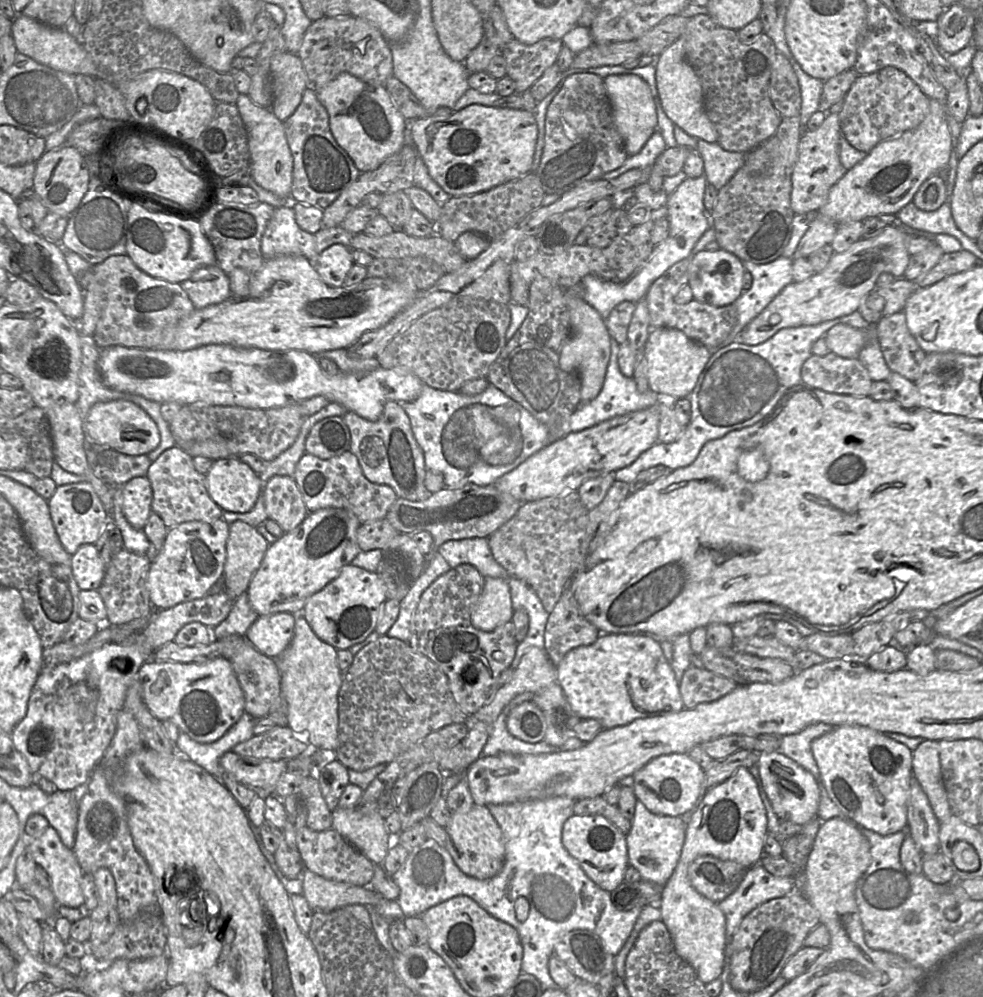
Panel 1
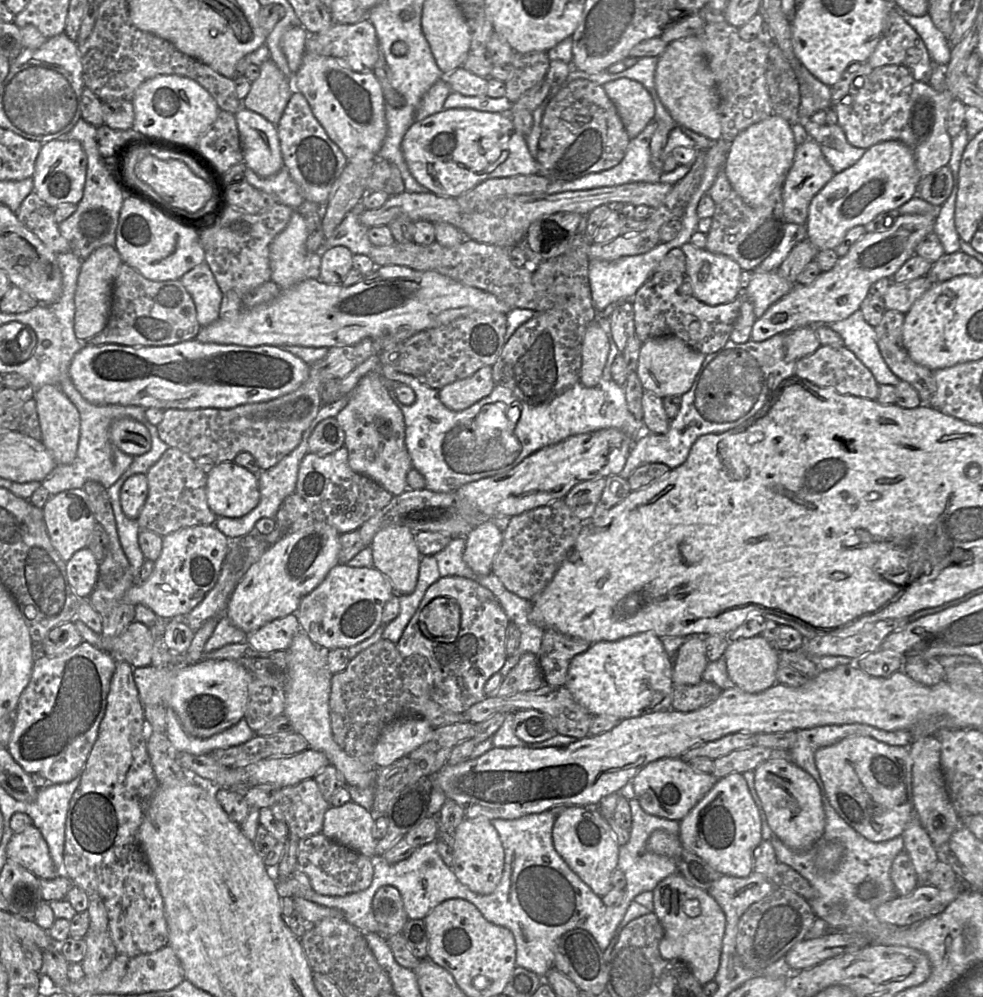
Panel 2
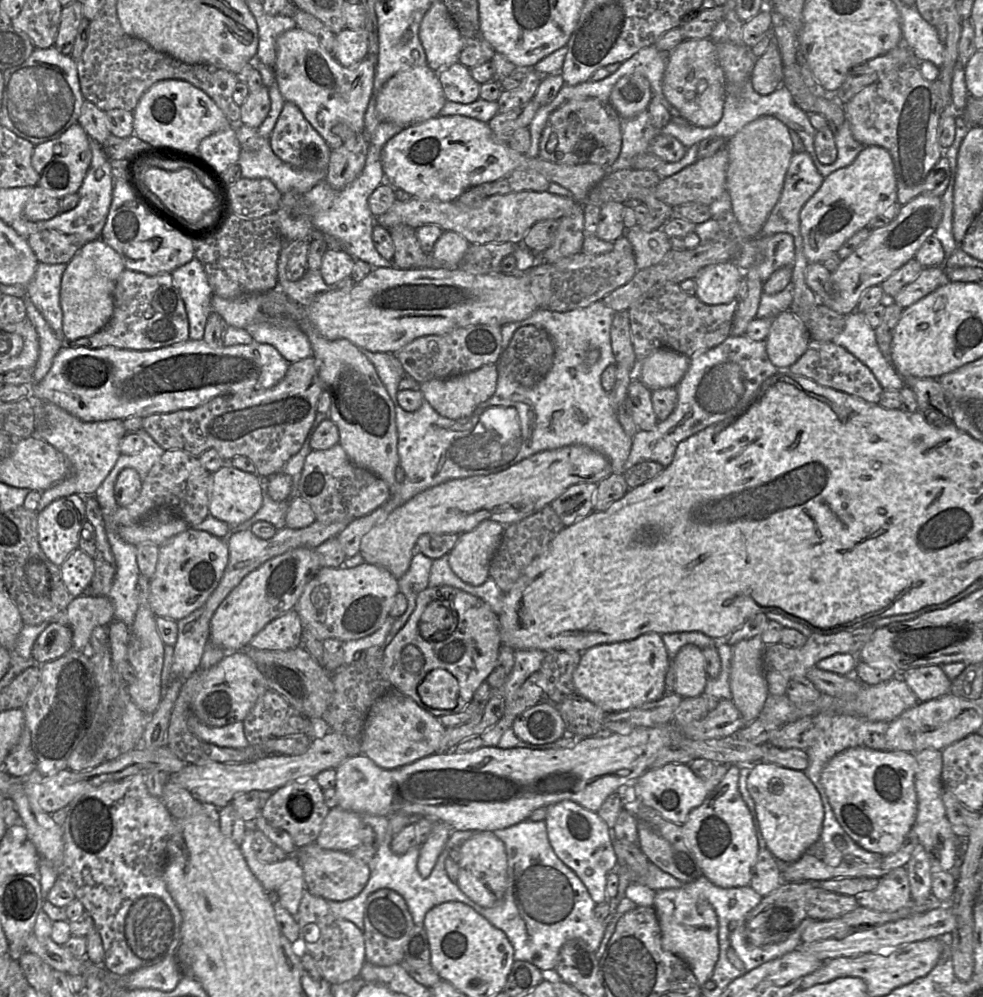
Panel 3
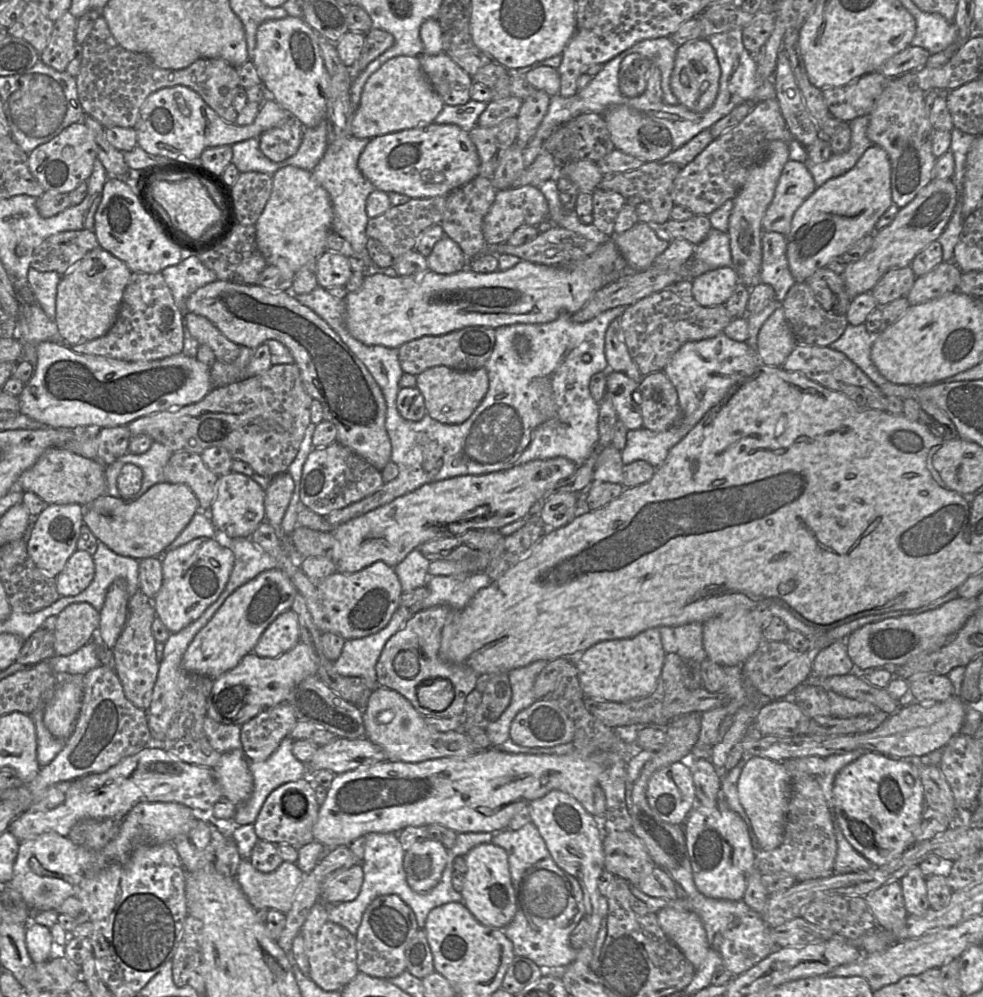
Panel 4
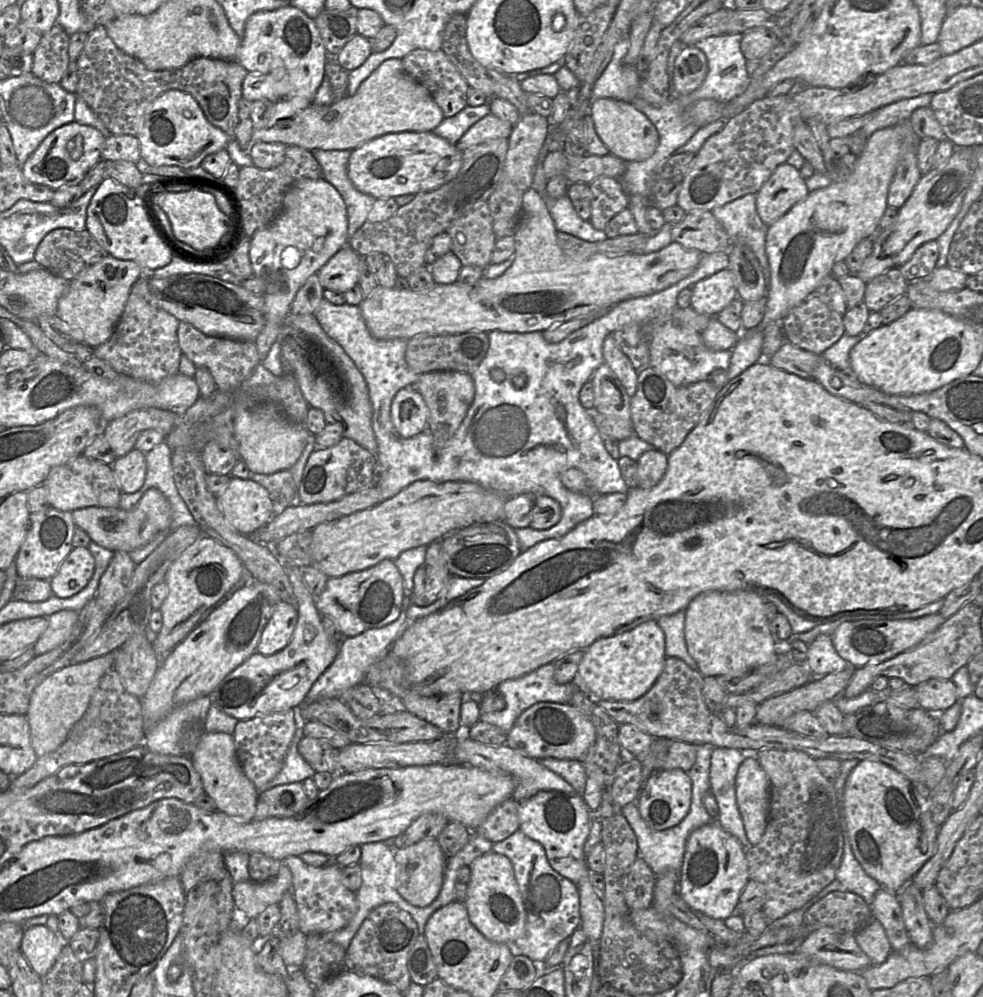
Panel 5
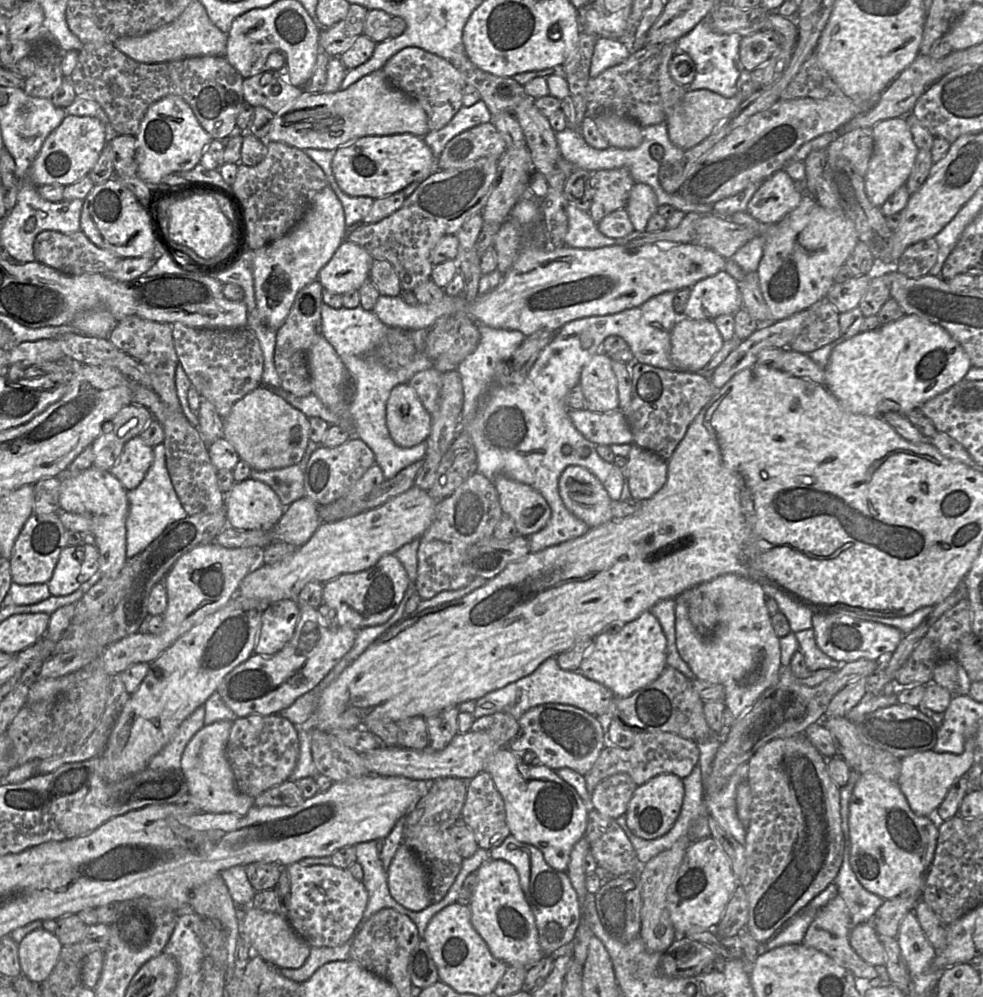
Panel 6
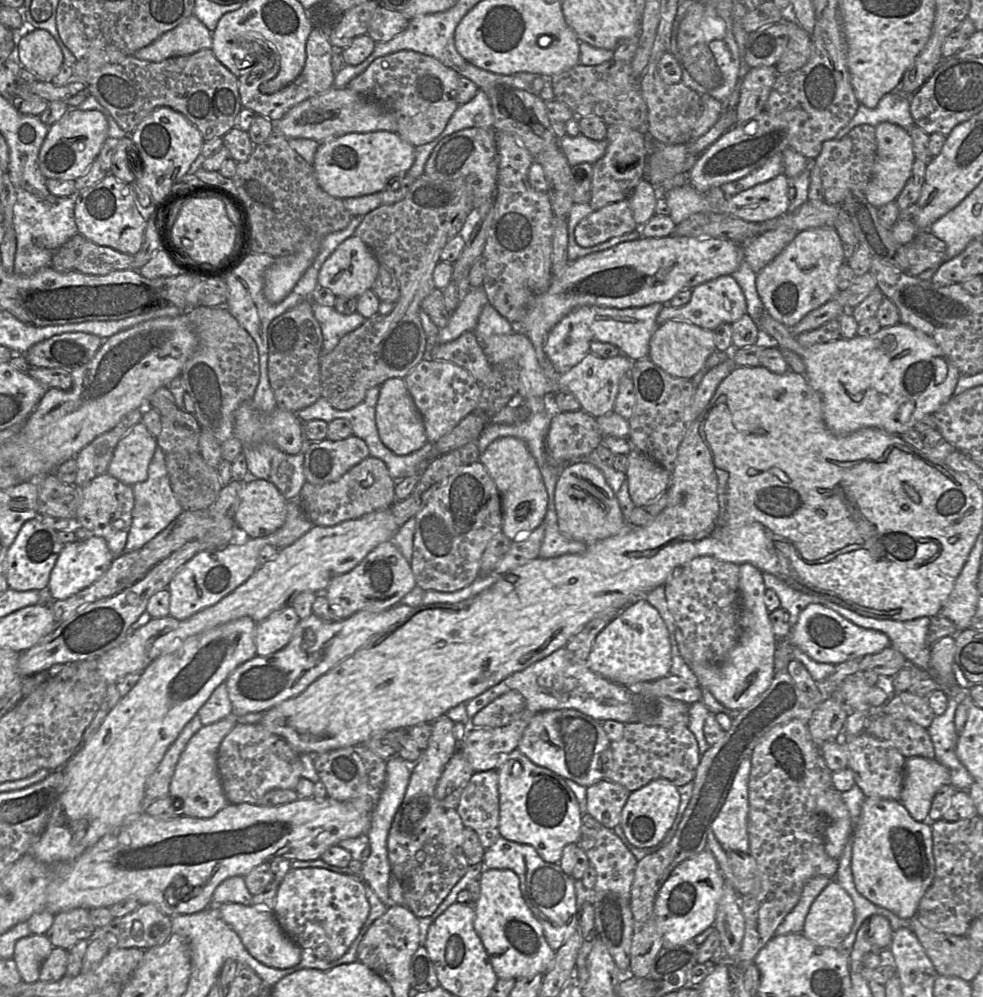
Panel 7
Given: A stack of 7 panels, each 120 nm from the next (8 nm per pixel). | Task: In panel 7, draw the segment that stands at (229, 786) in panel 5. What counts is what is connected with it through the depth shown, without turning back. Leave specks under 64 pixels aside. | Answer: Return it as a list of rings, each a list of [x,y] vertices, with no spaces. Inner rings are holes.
[[[226,717],[203,726],[188,742],[177,763],[169,791],[174,800],[182,801],[181,815],[211,818],[229,804],[222,788],[217,757],[221,742],[236,725],[235,718]]]

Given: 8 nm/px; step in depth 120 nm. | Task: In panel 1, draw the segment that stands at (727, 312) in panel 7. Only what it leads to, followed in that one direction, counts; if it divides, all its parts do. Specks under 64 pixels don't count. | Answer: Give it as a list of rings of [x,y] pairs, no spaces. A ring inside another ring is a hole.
[[[719,249],[703,250],[690,257],[688,285],[693,299],[711,306],[726,306],[734,303],[743,293],[743,276],[746,270],[742,261],[734,254]]]

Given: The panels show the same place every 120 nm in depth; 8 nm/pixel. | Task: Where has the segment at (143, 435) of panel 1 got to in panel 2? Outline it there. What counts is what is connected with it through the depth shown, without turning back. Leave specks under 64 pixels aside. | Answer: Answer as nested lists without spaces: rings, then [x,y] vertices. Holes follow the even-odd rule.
[[[131,418],[115,420],[109,430],[112,443],[122,452],[133,457],[151,449],[151,436],[147,427]]]

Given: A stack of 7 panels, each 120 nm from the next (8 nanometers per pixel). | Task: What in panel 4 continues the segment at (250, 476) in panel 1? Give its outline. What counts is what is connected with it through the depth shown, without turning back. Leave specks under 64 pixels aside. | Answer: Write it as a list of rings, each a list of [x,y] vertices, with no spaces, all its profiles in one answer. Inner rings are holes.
[[[228,472],[219,477],[216,497],[208,511],[218,531],[228,538],[250,538],[265,520],[265,491],[251,477]]]

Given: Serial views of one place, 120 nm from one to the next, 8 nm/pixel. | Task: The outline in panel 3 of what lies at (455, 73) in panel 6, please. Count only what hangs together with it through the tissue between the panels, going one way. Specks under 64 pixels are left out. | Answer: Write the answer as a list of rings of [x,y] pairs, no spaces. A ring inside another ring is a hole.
[[[457,62],[438,71],[438,77],[448,101],[470,104],[479,99],[480,85],[471,75],[470,69]]]

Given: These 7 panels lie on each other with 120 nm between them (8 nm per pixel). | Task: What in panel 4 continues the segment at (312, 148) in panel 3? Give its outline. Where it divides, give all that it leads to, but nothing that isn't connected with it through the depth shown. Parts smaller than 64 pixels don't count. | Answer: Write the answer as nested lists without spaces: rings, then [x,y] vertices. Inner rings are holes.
[[[295,116],[269,129],[259,137],[259,148],[273,162],[282,162],[295,155],[302,142],[304,125]]]

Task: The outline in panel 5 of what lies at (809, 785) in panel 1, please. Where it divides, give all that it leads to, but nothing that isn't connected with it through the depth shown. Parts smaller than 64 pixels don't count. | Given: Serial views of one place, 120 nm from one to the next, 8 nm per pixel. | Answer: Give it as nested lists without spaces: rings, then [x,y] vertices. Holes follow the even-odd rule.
[[[756,757],[745,759],[738,769],[736,800],[746,836],[756,845],[765,833],[770,808],[770,782]]]

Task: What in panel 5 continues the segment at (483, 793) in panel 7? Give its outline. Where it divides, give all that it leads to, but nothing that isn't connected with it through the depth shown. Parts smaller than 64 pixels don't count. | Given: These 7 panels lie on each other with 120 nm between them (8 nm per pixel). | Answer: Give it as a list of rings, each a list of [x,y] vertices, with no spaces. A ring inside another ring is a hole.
[[[510,798],[496,806],[473,832],[497,843],[508,838],[519,829],[519,816],[516,802]]]

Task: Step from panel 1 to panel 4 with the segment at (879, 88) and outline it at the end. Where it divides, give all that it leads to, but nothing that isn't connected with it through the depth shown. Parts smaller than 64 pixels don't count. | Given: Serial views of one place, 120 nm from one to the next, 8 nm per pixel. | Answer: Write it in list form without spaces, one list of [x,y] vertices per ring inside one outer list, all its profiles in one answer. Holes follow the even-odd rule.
[[[913,72],[902,74],[887,85],[869,113],[867,137],[872,144],[882,147],[891,164],[891,199],[899,208],[907,205],[931,179],[937,158],[931,149],[934,129],[925,108],[927,92],[920,89]]]

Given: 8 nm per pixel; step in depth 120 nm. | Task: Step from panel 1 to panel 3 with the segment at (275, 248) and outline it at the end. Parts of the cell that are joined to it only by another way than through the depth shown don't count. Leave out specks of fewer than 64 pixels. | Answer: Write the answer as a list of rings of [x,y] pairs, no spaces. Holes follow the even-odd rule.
[[[307,270],[301,279],[281,282],[281,286],[288,297],[304,308],[307,308],[317,295],[331,290],[331,285],[324,282],[320,270]]]

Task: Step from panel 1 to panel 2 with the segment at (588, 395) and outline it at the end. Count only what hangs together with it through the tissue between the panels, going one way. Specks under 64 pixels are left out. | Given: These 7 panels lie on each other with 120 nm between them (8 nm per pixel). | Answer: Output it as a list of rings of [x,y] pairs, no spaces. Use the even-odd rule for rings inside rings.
[[[595,320],[585,331],[581,345],[580,383],[591,388],[596,386],[601,378],[610,349],[607,334]]]

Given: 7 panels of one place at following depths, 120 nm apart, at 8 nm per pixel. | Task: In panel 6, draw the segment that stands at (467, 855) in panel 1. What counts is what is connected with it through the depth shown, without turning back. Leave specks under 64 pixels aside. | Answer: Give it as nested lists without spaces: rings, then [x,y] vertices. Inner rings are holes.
[[[489,859],[477,870],[477,884],[469,904],[471,924],[486,942],[491,954],[509,965],[530,967],[544,957],[539,945],[534,915],[524,896],[514,866]]]

